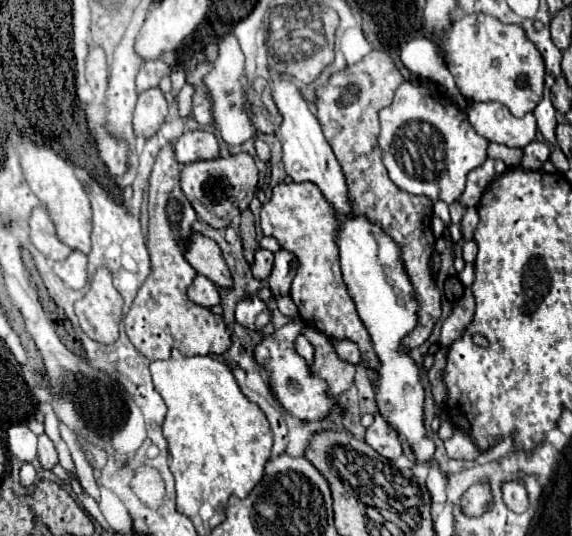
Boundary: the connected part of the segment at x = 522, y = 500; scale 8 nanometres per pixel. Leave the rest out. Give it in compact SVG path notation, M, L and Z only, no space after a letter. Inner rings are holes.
M507 480L507 482L503 482L501 490L503 490L503 502L507 504L509 510L513 510L517 514L527 510L529 498L527 498L527 490L525 490L525 486L521 482Z

